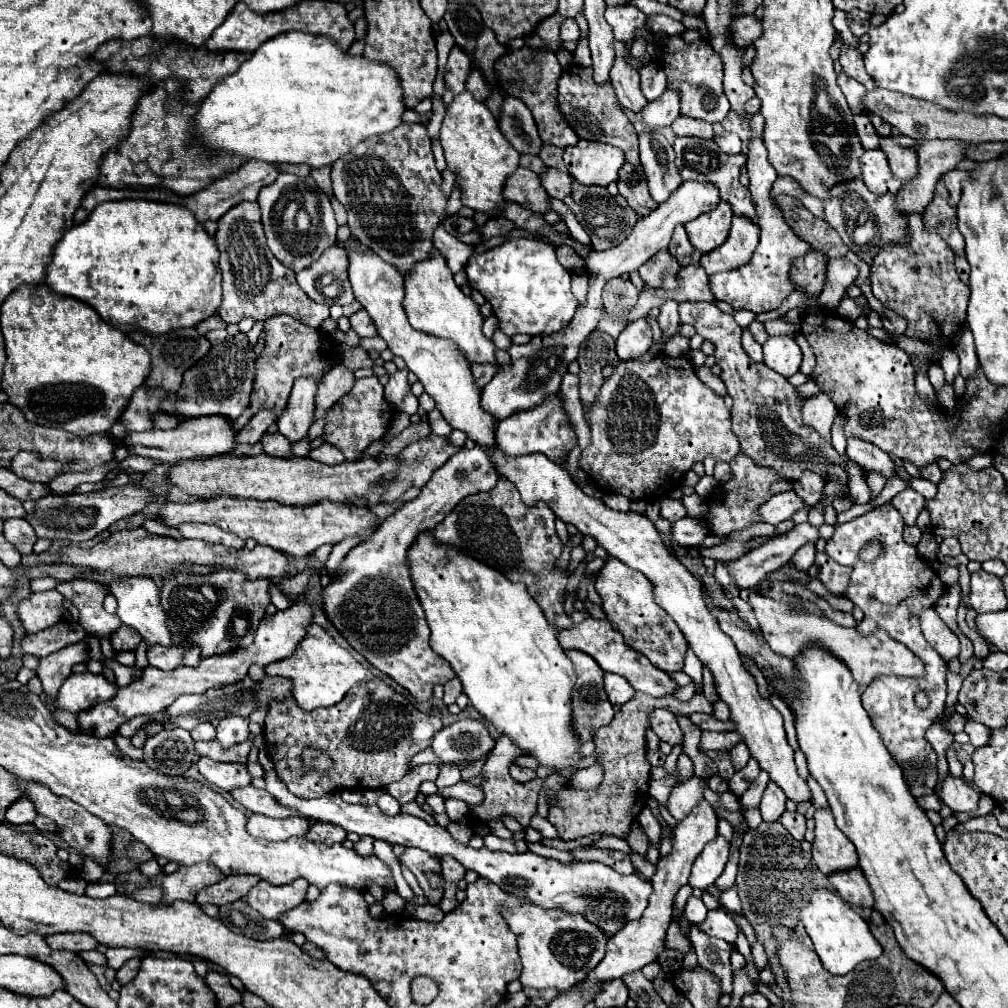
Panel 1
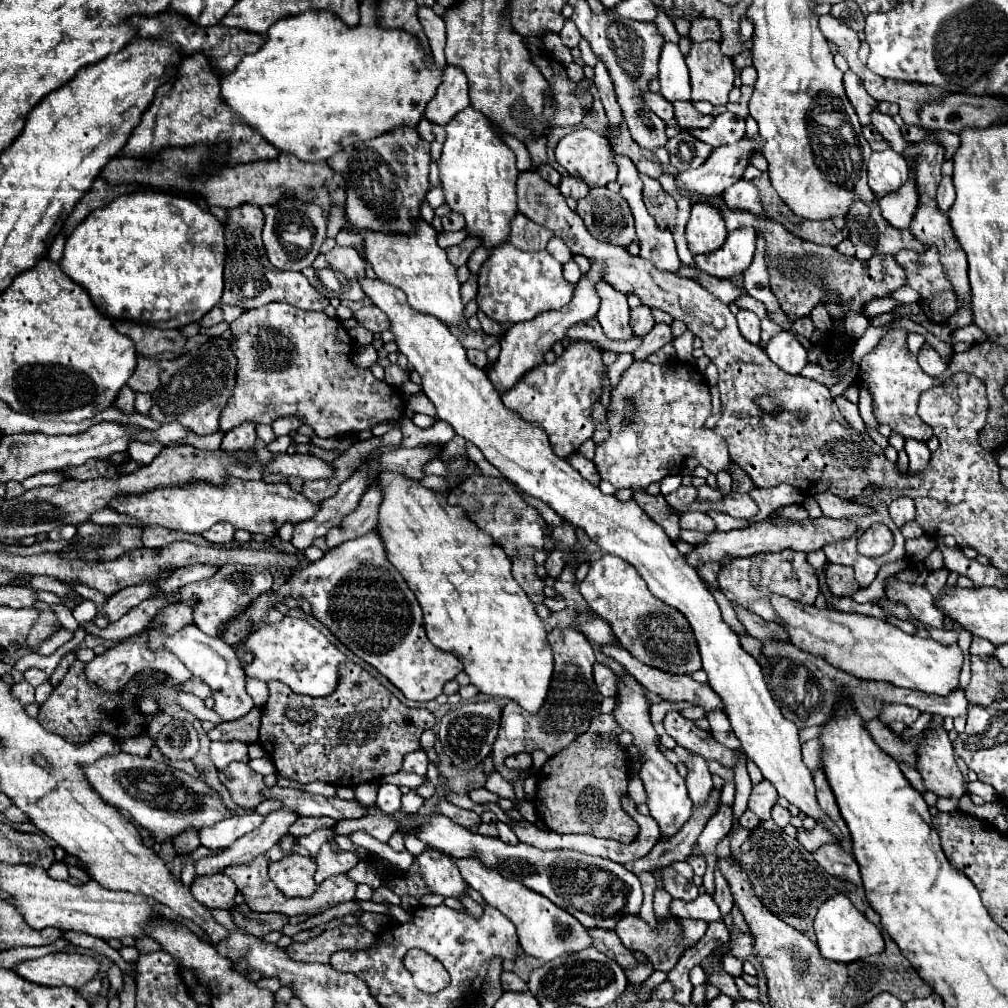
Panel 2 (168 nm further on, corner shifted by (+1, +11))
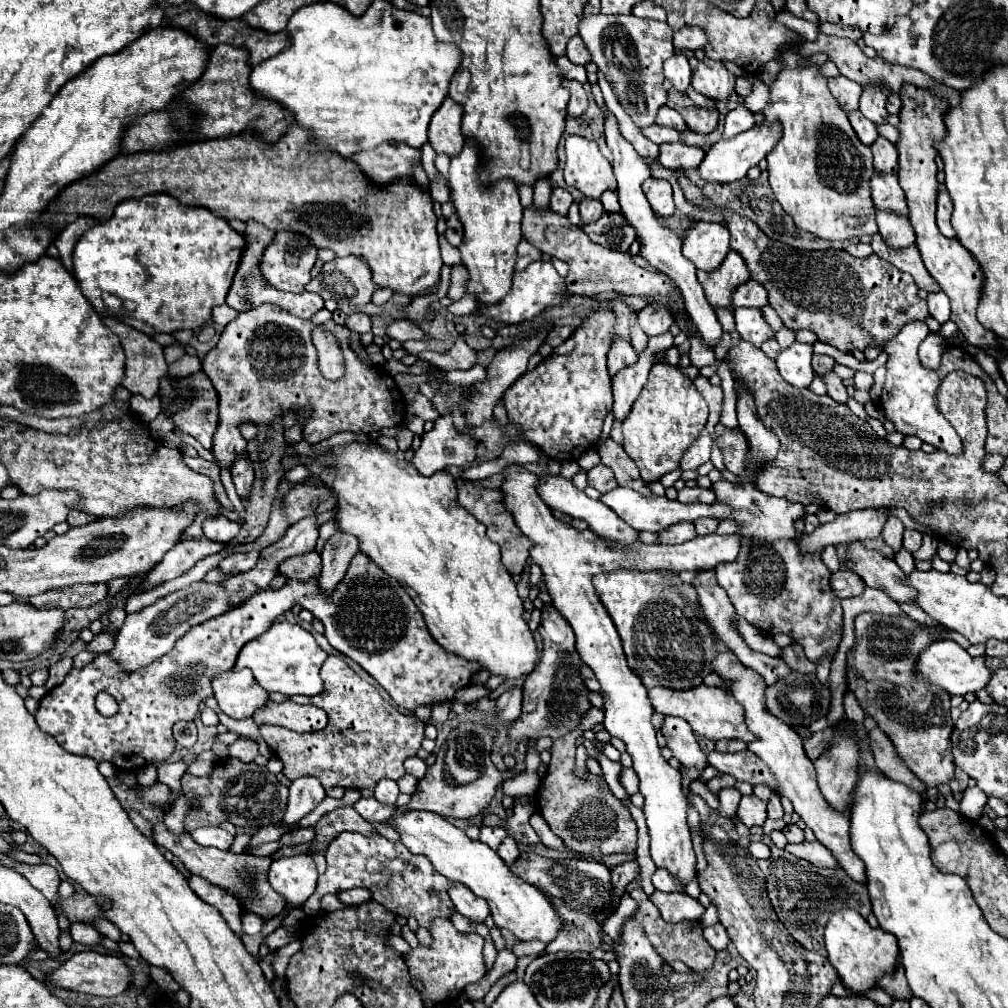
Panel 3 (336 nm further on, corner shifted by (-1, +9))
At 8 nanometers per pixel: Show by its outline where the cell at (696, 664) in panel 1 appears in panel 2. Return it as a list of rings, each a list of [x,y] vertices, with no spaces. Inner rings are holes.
[[[667,701],[652,704],[650,707],[650,717],[657,734],[661,736],[665,733],[665,729],[661,723],[666,713],[672,710],[681,711],[690,707],[693,707],[690,703],[671,703]]]

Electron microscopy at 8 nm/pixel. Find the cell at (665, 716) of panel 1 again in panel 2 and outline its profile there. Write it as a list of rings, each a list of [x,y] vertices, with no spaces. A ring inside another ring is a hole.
[[[671,711],[665,715],[665,731],[677,741],[677,745],[701,755],[707,761],[717,761],[727,769],[733,769],[737,763],[737,751],[731,751],[723,745],[719,745],[709,733],[699,729],[693,721],[683,719],[677,711]]]

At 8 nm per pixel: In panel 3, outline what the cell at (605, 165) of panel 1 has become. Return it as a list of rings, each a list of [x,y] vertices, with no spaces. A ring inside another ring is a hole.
[[[569,135],[565,141],[565,181],[587,197],[601,197],[603,191],[615,191],[617,181],[611,163],[601,155],[595,141]]]

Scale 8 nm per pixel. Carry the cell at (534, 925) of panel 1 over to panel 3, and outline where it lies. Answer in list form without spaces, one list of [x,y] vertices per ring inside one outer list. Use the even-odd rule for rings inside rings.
[[[409,811],[403,817],[397,817],[393,823],[401,833],[401,843],[415,855],[425,855],[433,867],[451,881],[467,885],[475,895],[483,897],[489,903],[493,921],[497,927],[509,929],[519,941],[543,941],[551,943],[561,929],[565,929],[563,919],[555,911],[549,899],[537,887],[529,885],[521,877],[513,875],[505,861],[485,843],[471,841],[461,829],[447,823],[437,813],[431,811]]]

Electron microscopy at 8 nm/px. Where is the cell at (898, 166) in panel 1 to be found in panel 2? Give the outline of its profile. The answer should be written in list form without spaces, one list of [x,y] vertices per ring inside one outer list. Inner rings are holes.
[[[873,109],[871,111],[871,125],[889,141],[893,151],[903,153],[907,149],[907,141],[903,139],[899,127],[895,125],[895,121],[889,115],[883,115],[883,113],[879,113],[879,109]]]

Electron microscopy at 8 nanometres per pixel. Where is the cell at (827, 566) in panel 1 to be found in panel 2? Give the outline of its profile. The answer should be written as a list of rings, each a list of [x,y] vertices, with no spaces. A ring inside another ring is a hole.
[[[827,565],[827,585],[833,595],[837,597],[851,597],[857,589],[859,583],[853,577],[853,569],[845,565]]]

